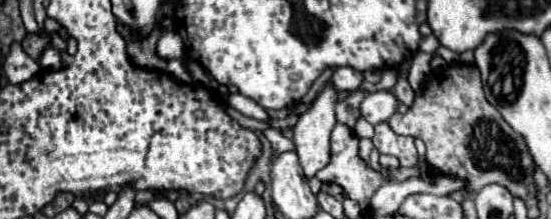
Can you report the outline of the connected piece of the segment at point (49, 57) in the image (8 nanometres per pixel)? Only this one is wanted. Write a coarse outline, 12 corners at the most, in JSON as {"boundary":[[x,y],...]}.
{"boundary":[[49,49],[41,55],[43,69],[61,67],[61,53]]}

